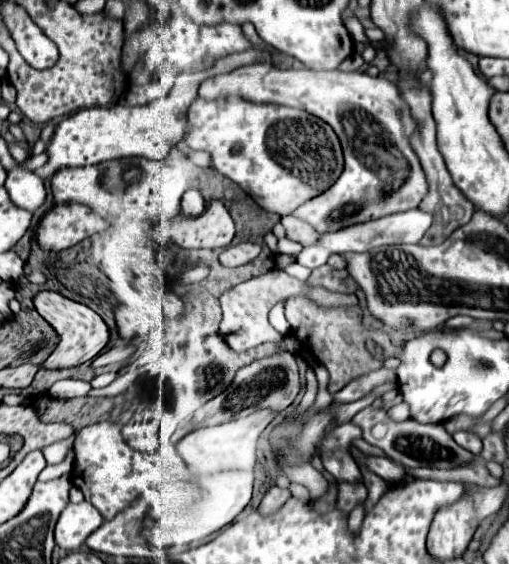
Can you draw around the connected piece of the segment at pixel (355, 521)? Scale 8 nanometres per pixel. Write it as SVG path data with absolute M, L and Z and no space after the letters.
M362 505L356 506L349 514L348 528L352 533L357 533L362 525L365 511Z

